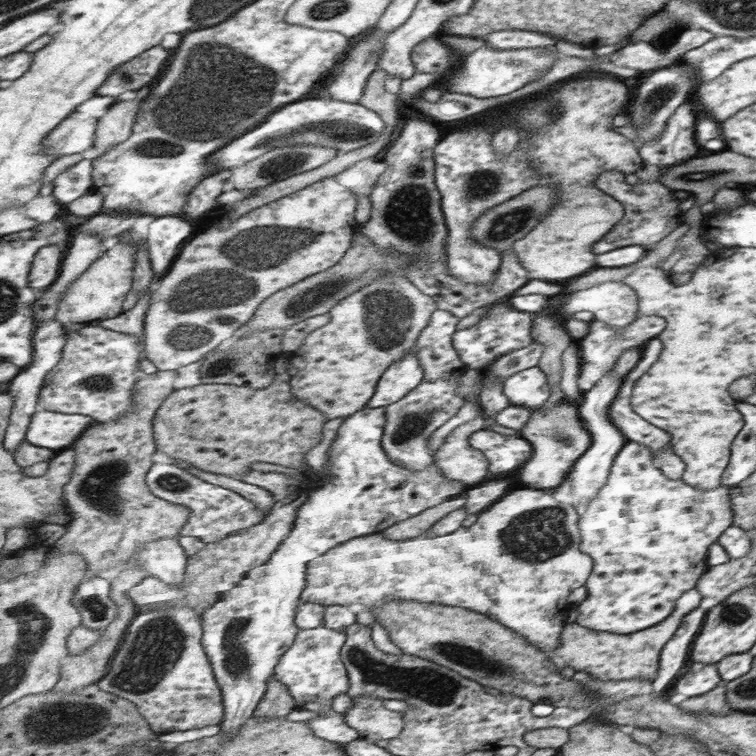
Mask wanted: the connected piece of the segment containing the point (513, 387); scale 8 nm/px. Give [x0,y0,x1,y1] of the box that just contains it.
[503,366,552,410]

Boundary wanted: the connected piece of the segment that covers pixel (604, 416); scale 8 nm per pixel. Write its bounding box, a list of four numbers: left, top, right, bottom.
[570,374,626,504]

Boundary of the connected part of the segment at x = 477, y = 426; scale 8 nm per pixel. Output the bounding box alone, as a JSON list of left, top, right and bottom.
[434,416,493,487]

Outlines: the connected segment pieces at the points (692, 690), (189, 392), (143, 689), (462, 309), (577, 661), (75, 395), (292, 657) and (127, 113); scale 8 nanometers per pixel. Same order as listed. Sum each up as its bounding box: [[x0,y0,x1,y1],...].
[[674,665,722,698],[155,355,328,478],[99,596,225,734],[360,113,529,319],[551,588,701,682],[39,325,143,423],[272,626,360,744],[94,98,140,156]]

